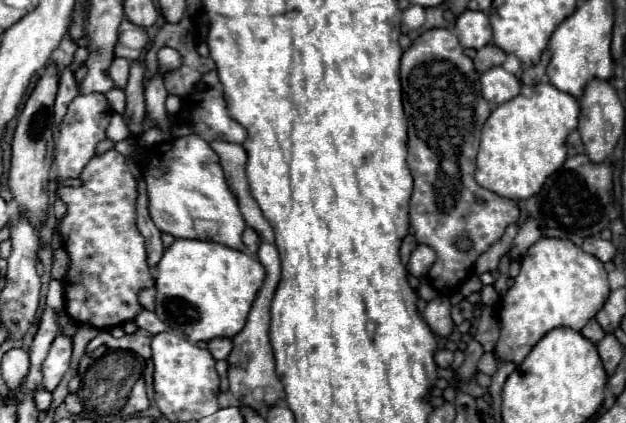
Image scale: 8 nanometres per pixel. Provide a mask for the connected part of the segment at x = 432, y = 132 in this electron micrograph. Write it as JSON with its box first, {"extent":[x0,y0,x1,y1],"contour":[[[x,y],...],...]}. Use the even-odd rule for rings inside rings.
{"extent":[401,28,519,292],"contour":[[[447,28],[427,30],[427,32],[423,32],[423,34],[403,52],[403,58],[401,58],[401,86],[403,86],[403,108],[405,108],[405,116],[407,116],[407,128],[409,128],[409,156],[407,156],[407,166],[409,166],[411,174],[417,176],[417,188],[413,188],[413,196],[411,196],[409,222],[411,222],[411,228],[413,228],[413,232],[415,232],[417,242],[431,246],[431,248],[437,252],[437,260],[435,260],[435,264],[433,264],[433,268],[429,270],[429,276],[427,276],[429,282],[431,282],[431,286],[433,286],[435,290],[439,288],[439,290],[447,292],[447,290],[455,290],[455,288],[467,278],[467,274],[471,272],[475,260],[477,260],[485,250],[489,250],[489,246],[491,246],[493,242],[497,242],[497,240],[503,236],[503,232],[505,232],[505,228],[507,228],[509,224],[513,224],[513,222],[519,220],[519,206],[517,206],[515,200],[505,200],[505,198],[501,198],[501,196],[497,196],[497,194],[493,194],[493,192],[481,188],[481,186],[475,182],[475,178],[473,178],[473,174],[475,174],[475,156],[477,156],[477,148],[479,148],[479,134],[481,134],[483,122],[487,120],[487,116],[489,116],[489,112],[491,112],[491,104],[481,96],[479,74],[477,74],[477,70],[475,70],[475,66],[473,66],[473,60],[463,54],[461,44],[459,44],[457,36],[455,36],[451,30],[447,30]],[[461,236],[467,236],[467,238],[473,242],[473,248],[471,248],[469,252],[459,252],[459,250],[455,248],[455,240],[461,238]]]}

